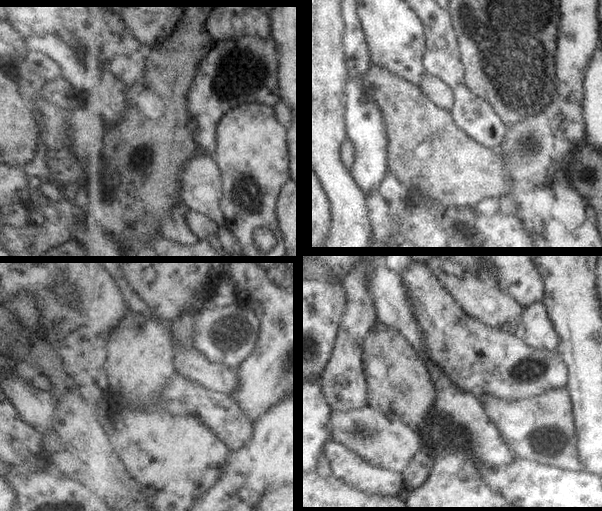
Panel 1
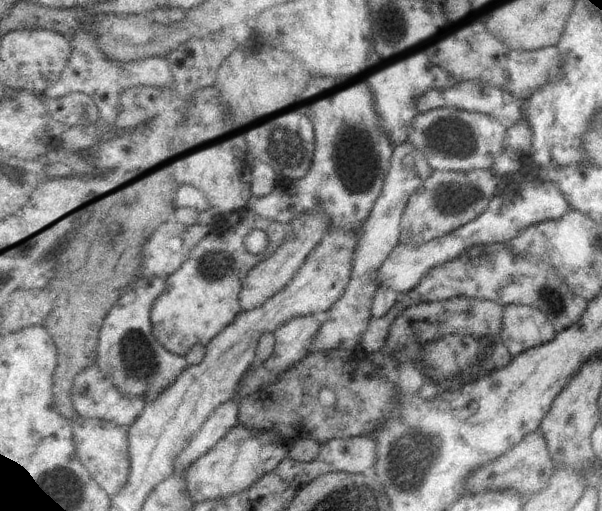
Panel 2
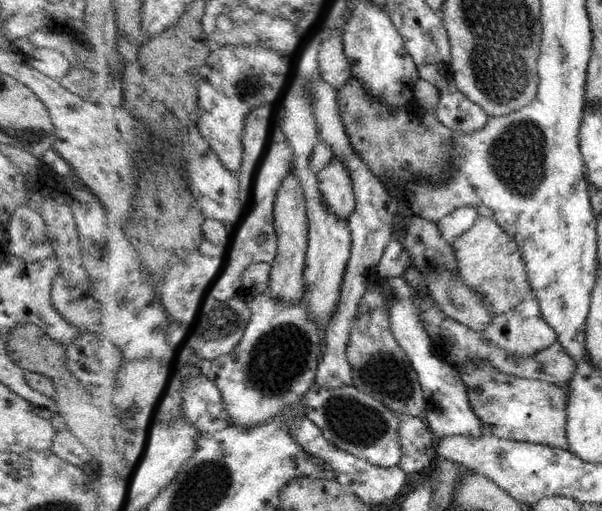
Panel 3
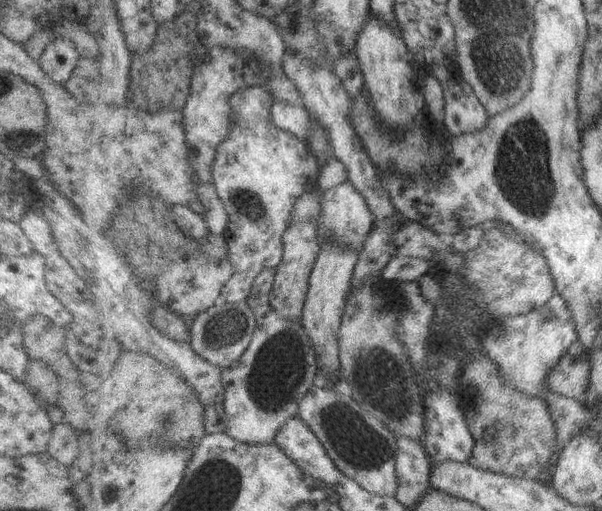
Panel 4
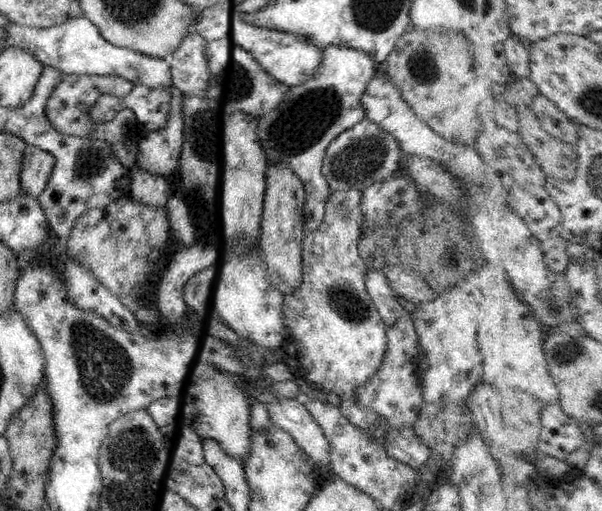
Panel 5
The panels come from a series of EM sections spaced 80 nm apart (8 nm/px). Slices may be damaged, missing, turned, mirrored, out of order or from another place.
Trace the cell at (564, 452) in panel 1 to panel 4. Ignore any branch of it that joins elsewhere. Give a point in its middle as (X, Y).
(523, 443)

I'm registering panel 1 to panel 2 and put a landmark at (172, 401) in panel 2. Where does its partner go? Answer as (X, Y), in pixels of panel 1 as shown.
(290, 65)

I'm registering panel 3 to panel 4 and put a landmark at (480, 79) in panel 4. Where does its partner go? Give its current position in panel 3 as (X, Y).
(478, 84)

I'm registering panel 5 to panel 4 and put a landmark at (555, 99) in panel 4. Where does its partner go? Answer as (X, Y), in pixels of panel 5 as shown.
(71, 426)

